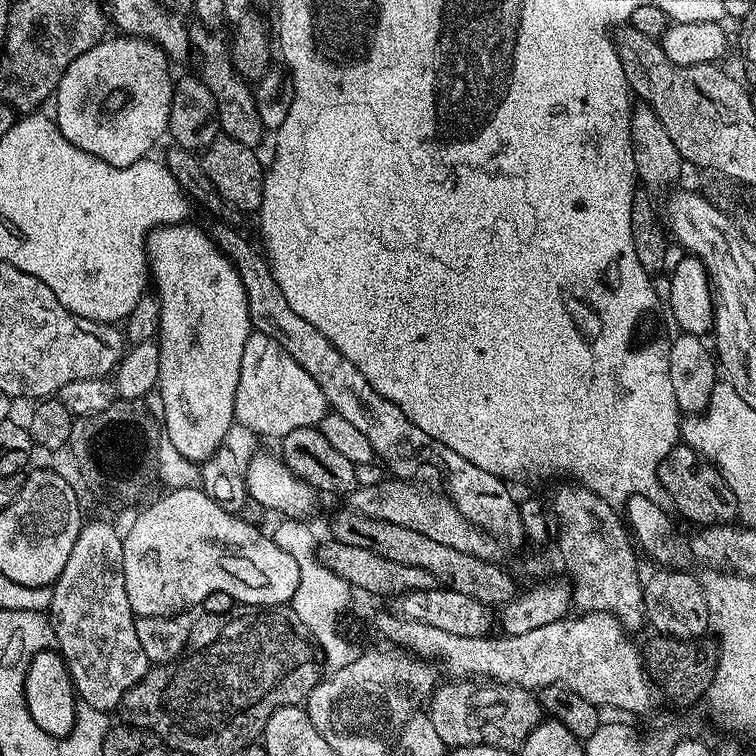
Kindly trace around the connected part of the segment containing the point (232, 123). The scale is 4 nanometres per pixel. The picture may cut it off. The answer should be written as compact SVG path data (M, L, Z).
M220 30L211 31L206 35L210 36L204 36L200 40L200 52L204 57L200 60L198 72L206 82L206 86L210 86L216 99L216 115L221 133L229 140L237 140L249 146L256 146L256 143L266 135L266 129L262 119L258 116L253 89L243 79L238 78L236 69L233 68L226 36L224 38Z

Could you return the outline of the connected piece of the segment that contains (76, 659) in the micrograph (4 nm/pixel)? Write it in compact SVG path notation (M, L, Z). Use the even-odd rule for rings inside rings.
M92 520L89 524L87 521L80 529L78 542L74 542L74 550L70 550L70 558L66 558L66 570L62 570L51 589L50 619L54 644L68 665L77 697L87 707L97 708L99 712L111 713L119 709L124 695L144 679L150 662L142 642L138 642L136 617L132 615L130 598L126 598L124 541L121 533L116 533L115 526L104 520Z

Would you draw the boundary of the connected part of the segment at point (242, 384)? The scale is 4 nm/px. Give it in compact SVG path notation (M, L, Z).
M257 331L246 338L234 398L235 423L239 427L241 424L260 436L283 438L290 434L290 430L319 425L328 411L328 403L318 382L314 382L314 378L310 378L310 374L306 374L306 370L302 370L286 350L282 350L276 339Z

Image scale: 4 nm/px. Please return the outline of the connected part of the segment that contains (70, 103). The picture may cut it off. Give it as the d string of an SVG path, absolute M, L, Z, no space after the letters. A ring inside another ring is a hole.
M123 34L117 37L117 40L101 40L99 44L86 50L86 54L70 62L54 93L54 119L60 133L71 144L78 146L86 154L121 168L145 159L151 153L148 151L159 142L160 135L163 137L167 133L174 75L172 76L172 68L168 65L169 53L159 44L143 38L129 38Z

